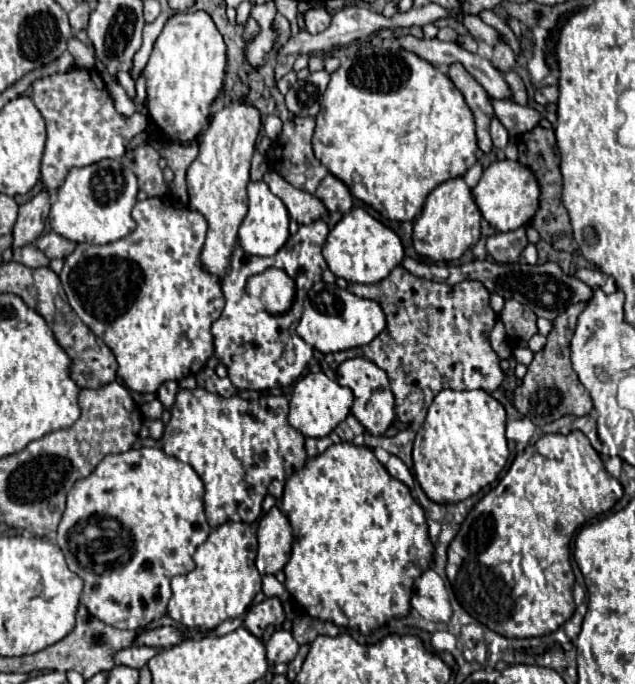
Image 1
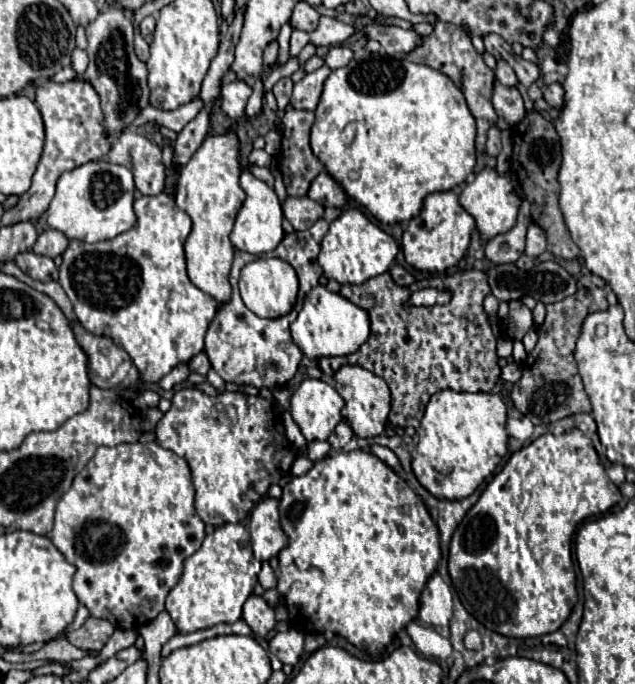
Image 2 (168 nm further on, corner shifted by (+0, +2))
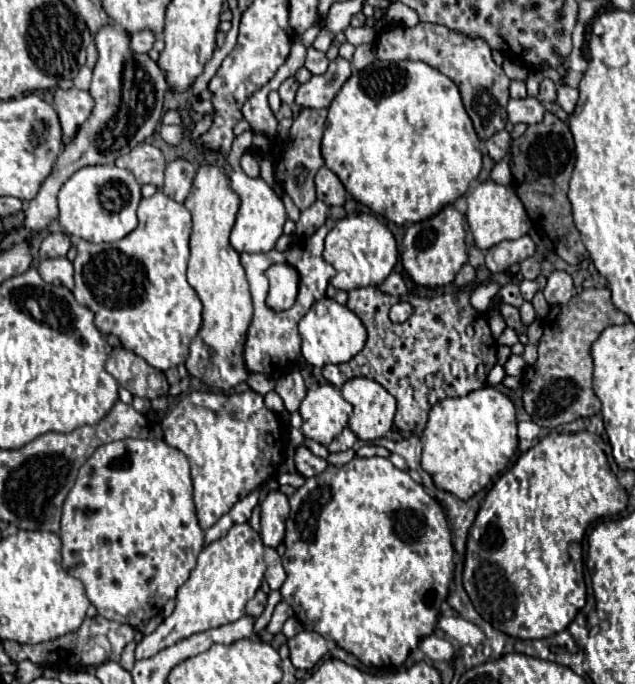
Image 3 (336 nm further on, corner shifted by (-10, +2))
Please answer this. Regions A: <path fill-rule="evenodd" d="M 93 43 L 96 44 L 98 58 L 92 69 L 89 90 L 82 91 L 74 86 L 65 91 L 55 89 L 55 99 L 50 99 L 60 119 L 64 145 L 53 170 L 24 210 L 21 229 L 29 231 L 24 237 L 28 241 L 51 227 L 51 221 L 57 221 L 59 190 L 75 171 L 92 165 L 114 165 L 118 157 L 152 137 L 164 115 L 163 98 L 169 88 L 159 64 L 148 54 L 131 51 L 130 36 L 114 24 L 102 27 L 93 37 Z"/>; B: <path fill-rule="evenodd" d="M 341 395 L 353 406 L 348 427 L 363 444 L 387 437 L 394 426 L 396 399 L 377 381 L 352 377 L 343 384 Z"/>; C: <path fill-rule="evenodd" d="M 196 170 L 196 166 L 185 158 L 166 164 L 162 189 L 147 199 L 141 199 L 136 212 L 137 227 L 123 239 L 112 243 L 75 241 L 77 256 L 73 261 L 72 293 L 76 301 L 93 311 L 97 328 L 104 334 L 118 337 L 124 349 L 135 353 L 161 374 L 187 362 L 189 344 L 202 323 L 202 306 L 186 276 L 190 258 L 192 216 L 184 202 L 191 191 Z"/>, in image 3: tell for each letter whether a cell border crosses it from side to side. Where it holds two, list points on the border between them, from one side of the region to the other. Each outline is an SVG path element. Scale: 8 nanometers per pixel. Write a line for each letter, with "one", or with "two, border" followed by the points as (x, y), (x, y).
A: two, border (89, 90), (88, 92), (93, 102), (91, 110), (69, 140), (64, 143)
B: one
C: two, border (160, 191), (172, 199), (183, 204)

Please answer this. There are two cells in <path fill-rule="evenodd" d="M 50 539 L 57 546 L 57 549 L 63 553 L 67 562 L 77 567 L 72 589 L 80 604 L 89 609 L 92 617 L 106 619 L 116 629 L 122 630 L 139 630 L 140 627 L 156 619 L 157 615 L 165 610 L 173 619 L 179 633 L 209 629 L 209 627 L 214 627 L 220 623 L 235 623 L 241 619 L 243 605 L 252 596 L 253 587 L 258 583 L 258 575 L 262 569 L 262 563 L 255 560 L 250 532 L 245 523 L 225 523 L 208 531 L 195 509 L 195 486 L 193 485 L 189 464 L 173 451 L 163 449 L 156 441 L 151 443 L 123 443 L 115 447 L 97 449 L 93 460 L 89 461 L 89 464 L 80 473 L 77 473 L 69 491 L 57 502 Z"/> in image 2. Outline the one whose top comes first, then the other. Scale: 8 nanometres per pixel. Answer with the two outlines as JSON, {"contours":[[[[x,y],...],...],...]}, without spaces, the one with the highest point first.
{"contours":[[[[155,441],[151,443],[123,443],[115,447],[100,447],[100,449],[97,449],[93,460],[89,461],[89,464],[80,473],[77,473],[77,476],[73,478],[73,484],[71,484],[69,491],[57,502],[50,539],[57,546],[57,549],[63,553],[67,562],[77,567],[72,589],[80,604],[89,609],[91,616],[110,621],[116,629],[139,630],[140,627],[153,621],[159,613],[166,610],[166,598],[171,589],[175,587],[178,579],[181,578],[185,560],[201,547],[207,531],[208,528],[197,515],[195,509],[195,486],[193,485],[189,464],[173,451],[163,449],[159,442]]],[[[225,523],[209,529],[201,547],[185,560],[181,578],[166,598],[165,609],[179,633],[241,619],[243,605],[252,596],[261,569],[262,563],[255,560],[245,523]]]]}

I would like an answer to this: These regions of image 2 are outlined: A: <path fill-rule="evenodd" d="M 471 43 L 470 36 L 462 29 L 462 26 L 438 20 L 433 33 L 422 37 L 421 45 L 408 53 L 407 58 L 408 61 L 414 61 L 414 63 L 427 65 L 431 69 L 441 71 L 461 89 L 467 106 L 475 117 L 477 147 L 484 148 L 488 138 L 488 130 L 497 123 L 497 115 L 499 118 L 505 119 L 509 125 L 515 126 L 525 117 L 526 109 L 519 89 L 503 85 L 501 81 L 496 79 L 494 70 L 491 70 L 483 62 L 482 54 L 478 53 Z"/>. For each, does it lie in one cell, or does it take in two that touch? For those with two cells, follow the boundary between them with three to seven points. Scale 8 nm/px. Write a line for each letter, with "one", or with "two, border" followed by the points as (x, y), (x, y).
A: two, border (495, 78), (492, 85), (491, 103), (497, 114)

